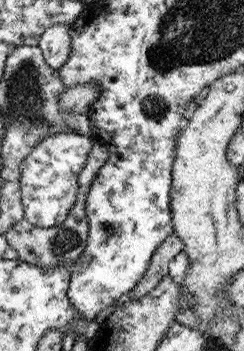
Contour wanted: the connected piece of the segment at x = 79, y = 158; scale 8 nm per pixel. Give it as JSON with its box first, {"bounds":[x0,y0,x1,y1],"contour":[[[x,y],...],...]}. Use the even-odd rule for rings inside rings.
{"bounds":[20,134,95,229],"contour":[[[55,134],[40,140],[21,165],[20,191],[24,219],[44,229],[61,224],[76,201],[78,174],[84,169],[87,153],[95,144],[79,134]]]}

